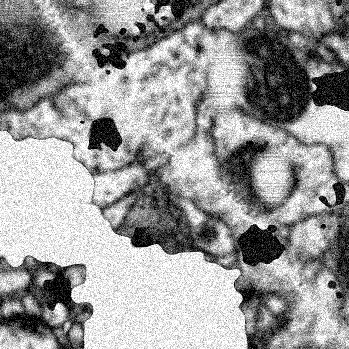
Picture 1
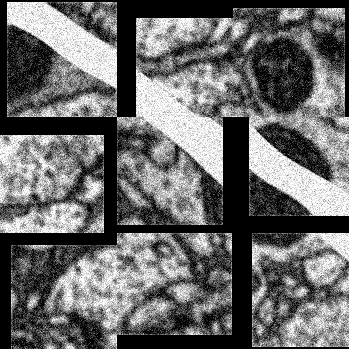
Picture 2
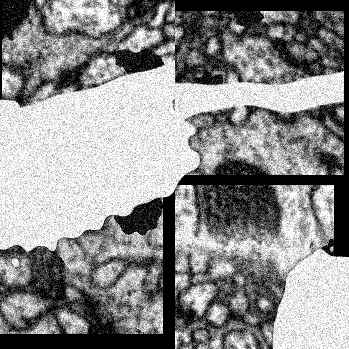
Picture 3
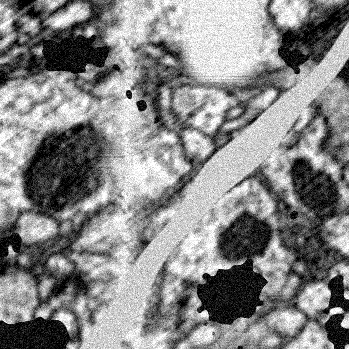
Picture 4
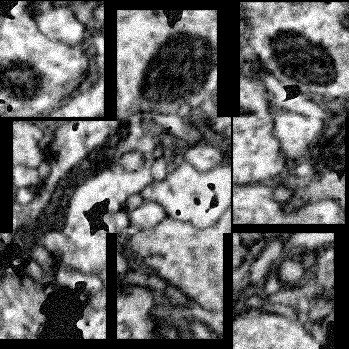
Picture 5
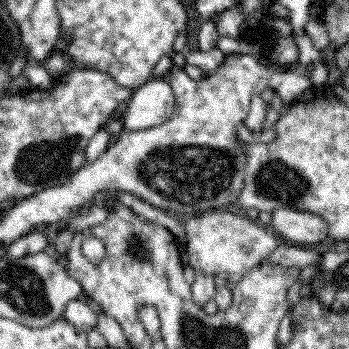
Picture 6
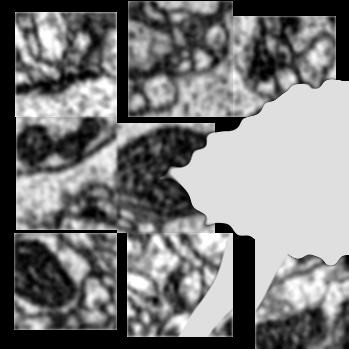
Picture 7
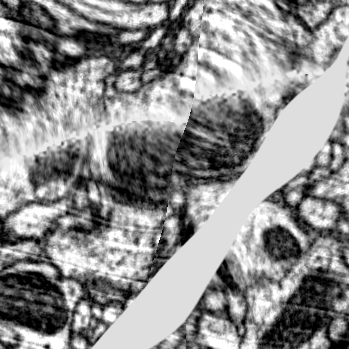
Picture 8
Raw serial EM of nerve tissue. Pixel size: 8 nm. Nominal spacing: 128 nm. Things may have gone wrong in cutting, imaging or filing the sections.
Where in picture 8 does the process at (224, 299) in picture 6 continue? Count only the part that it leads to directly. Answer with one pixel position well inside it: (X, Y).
(237, 303)

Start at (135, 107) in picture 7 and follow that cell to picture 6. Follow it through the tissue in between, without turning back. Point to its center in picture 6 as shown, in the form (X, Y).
(99, 143)

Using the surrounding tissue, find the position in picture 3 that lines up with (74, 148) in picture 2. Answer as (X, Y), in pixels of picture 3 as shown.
(75, 72)

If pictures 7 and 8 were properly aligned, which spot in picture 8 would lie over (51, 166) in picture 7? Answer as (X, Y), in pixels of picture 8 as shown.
(48, 197)

